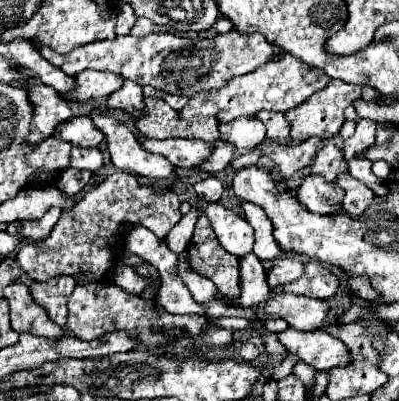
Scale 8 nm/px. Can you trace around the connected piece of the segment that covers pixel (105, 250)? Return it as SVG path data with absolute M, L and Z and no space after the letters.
M116 172L86 192L72 210L66 210L46 240L24 242L16 260L36 282L46 282L56 276L78 278L84 274L90 276L90 282L98 282L108 276L108 270L114 270L114 264L120 264L120 252L126 242L118 236L126 234L126 226L144 226L164 240L180 218L180 202L174 192L156 194L150 186L142 186L132 174Z

